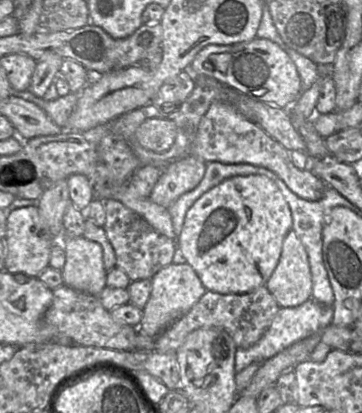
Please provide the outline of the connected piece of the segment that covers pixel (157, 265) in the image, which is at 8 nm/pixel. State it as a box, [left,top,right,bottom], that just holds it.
[104,199,178,281]

